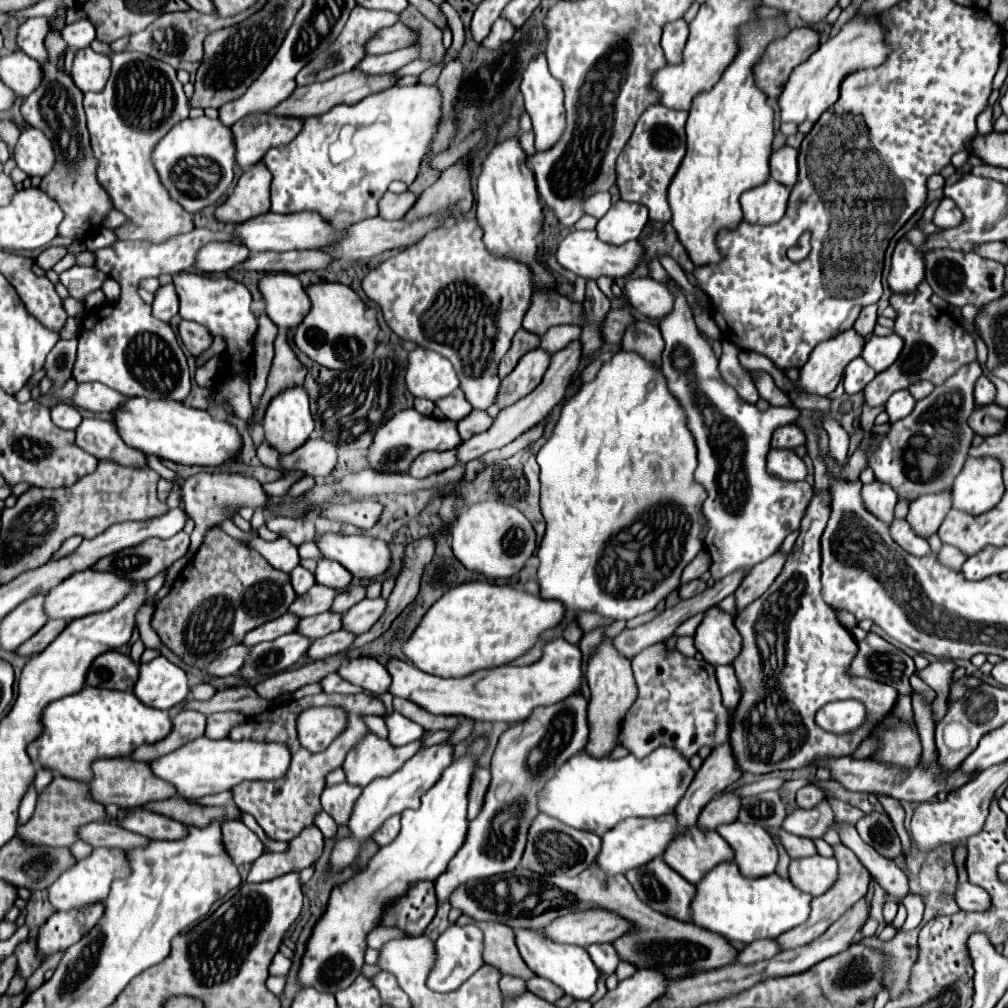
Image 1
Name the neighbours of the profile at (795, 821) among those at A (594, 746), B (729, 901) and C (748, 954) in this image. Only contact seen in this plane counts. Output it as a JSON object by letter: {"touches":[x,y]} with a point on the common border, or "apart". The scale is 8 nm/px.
{"A":"apart","B":"apart","C":"apart"}

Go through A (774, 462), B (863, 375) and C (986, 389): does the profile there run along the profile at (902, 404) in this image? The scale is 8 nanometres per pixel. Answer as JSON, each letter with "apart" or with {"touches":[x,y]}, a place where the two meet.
{"A":"apart","B":"apart","C":"apart"}

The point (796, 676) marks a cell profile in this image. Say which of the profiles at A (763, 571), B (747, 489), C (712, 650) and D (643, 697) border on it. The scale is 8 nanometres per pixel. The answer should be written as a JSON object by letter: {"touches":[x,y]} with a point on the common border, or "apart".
{"A":{"touches":[768,586]},"B":{"touches":[805,510]},"C":{"touches":[740,637]},"D":{"touches":[730,727]}}

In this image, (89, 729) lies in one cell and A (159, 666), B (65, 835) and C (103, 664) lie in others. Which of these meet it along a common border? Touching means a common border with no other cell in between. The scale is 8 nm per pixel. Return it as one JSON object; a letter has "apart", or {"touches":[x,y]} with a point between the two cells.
{"A":{"touches":[147,704]},"B":{"touches":[70,778]},"C":{"touches":[108,688]}}

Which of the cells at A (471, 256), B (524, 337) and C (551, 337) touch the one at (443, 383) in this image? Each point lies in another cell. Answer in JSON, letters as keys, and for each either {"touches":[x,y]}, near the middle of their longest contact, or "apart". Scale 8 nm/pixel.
{"A":{"touches":[445,358]},"B":"apart","C":"apart"}

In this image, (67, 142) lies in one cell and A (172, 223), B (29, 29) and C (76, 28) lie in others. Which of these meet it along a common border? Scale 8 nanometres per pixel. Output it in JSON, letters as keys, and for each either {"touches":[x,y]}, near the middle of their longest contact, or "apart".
{"A":{"touches":[94,154]},"B":{"touches":[43,41]},"C":{"touches":[63,38]}}

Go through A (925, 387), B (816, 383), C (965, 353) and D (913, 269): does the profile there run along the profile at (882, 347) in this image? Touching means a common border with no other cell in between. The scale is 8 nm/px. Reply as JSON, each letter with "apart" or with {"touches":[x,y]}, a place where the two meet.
{"A":"apart","B":{"touches":[863,347]},"C":{"touches":[899,353]},"D":"apart"}

